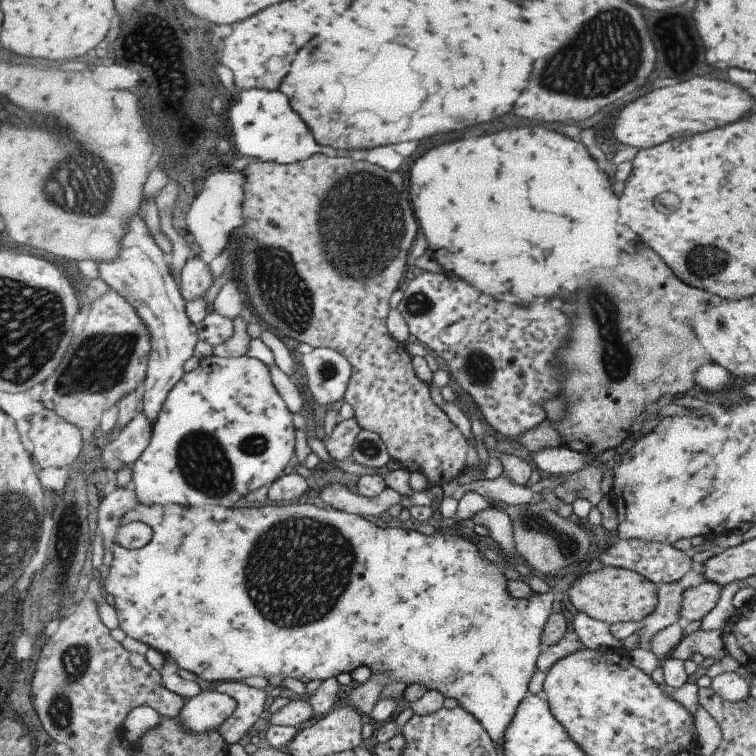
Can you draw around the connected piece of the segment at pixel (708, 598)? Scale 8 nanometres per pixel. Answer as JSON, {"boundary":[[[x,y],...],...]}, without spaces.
{"boundary":[[[707,581],[696,587],[689,587],[684,592],[682,604],[683,622],[693,622],[705,618],[713,606],[717,604],[717,598],[721,594],[722,586],[713,581]]]}

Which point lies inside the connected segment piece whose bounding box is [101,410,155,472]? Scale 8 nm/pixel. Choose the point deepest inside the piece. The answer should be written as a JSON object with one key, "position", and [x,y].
{"position":[132,441]}

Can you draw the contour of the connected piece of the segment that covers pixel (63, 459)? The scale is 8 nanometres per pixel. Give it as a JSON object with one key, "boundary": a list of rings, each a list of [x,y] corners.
{"boundary":[[[47,408],[34,414],[29,421],[28,436],[41,466],[63,468],[77,461],[85,448],[81,428]]]}

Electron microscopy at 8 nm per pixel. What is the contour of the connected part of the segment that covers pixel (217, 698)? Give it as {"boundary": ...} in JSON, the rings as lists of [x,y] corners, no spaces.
{"boundary":[[[206,691],[186,701],[179,718],[186,731],[209,733],[217,731],[237,707],[237,699],[227,693]]]}

